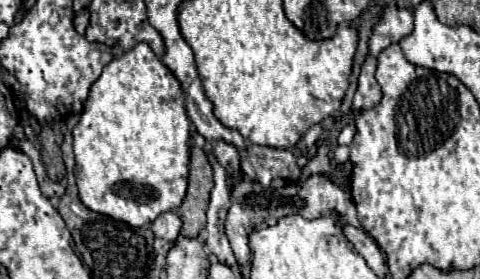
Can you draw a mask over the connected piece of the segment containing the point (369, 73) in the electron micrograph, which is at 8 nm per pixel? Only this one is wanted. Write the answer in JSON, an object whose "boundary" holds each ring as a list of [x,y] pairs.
{"boundary":[[[367,56],[365,64],[361,66],[359,72],[359,86],[353,98],[353,110],[361,110],[361,108],[371,108],[381,100],[381,90],[377,86],[375,80],[375,70],[377,70],[377,58]]]}

